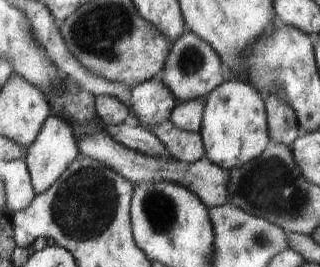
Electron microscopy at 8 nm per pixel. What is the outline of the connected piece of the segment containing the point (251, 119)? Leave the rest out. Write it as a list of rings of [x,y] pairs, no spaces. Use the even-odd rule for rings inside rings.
[[[229,77],[206,95],[206,108],[203,109],[202,130],[199,135],[203,141],[206,157],[221,166],[232,169],[255,160],[270,146],[267,135],[265,103],[259,93],[244,79]]]

